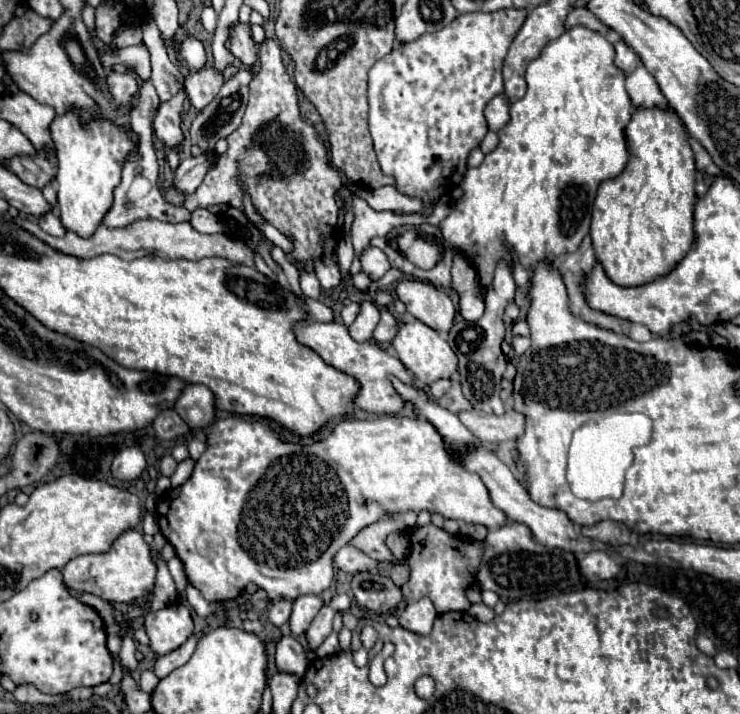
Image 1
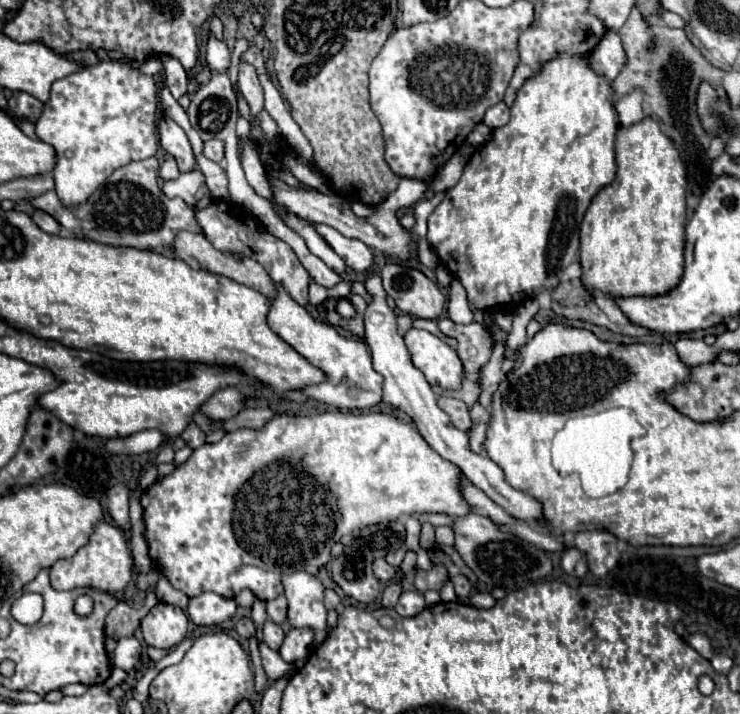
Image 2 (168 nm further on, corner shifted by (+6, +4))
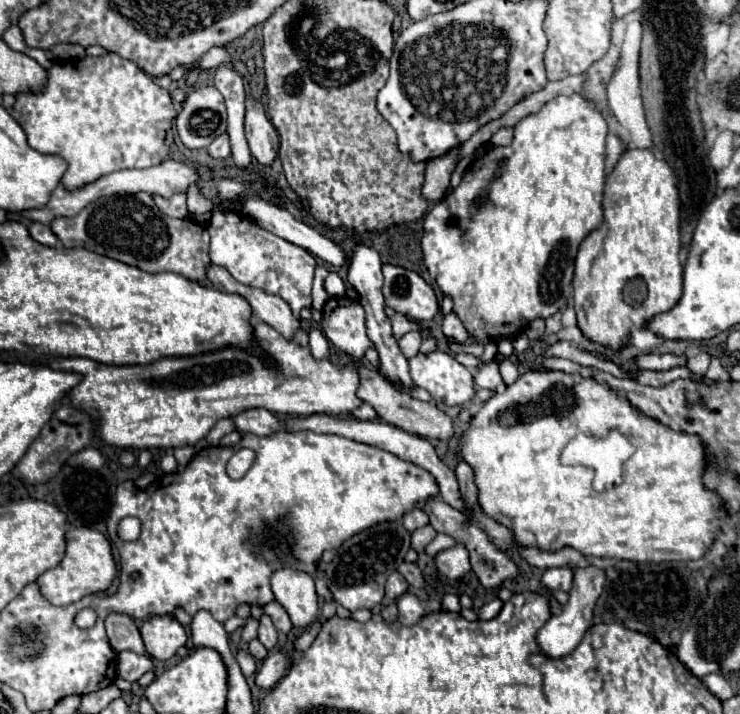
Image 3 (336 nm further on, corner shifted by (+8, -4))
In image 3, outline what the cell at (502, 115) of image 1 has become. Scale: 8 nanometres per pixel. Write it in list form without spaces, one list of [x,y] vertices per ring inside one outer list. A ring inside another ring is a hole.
[[[502,127],[498,133],[492,135],[492,145],[510,145],[514,137],[514,129],[512,127]]]

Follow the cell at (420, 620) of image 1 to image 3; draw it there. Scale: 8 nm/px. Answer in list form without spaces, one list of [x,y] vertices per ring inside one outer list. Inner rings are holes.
[[[404,593],[398,599],[398,611],[400,611],[398,621],[404,623],[406,627],[416,625],[426,615],[424,613],[424,607],[422,607],[422,601],[416,595],[412,595],[412,593]]]

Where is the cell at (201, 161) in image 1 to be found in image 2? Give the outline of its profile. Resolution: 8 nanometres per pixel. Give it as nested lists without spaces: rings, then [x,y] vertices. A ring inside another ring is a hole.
[[[218,139],[206,141],[204,143],[204,155],[208,159],[214,159],[216,163],[224,163],[224,143],[218,141]]]

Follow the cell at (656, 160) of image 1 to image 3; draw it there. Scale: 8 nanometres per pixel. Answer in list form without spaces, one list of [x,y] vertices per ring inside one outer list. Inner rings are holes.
[[[630,149],[626,151],[618,165],[614,167],[612,175],[606,179],[604,189],[604,223],[600,229],[592,231],[580,245],[576,255],[576,269],[574,269],[574,307],[578,317],[578,327],[582,335],[598,345],[608,349],[622,349],[630,331],[634,327],[646,329],[646,323],[664,311],[670,311],[680,295],[682,295],[682,263],[680,263],[680,209],[678,209],[678,191],[676,191],[676,177],[672,167],[664,159],[656,159],[652,151],[646,149]],[[642,277],[648,285],[648,297],[642,305],[630,307],[624,303],[622,289],[626,281]]]

